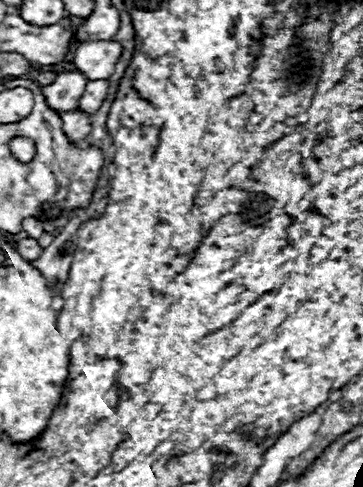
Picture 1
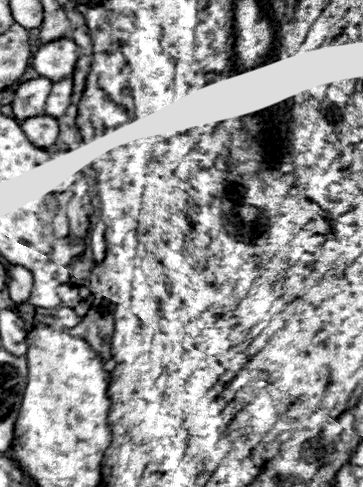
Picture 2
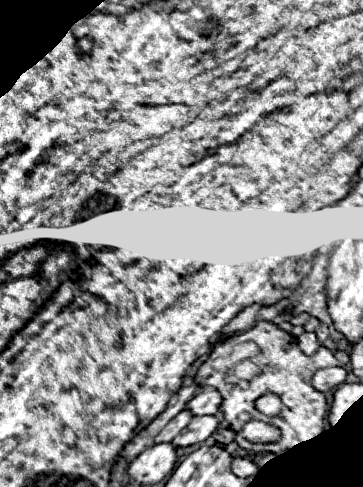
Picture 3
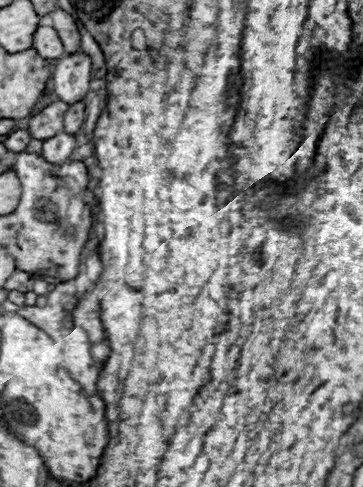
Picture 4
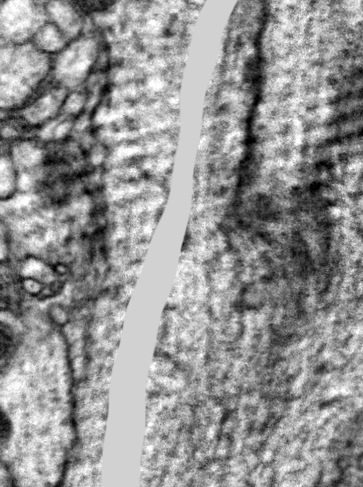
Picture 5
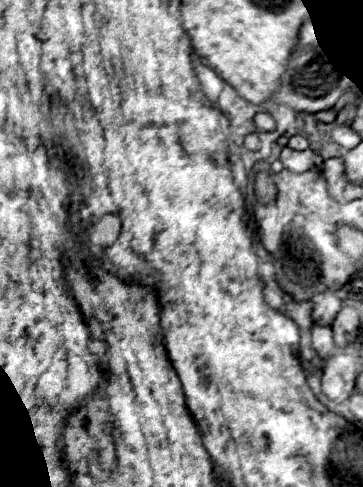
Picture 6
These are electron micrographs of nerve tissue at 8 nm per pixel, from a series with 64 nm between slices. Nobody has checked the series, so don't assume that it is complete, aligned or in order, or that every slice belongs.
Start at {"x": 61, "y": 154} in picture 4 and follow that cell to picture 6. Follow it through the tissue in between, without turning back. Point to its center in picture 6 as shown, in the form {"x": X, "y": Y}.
{"x": 326, "y": 311}

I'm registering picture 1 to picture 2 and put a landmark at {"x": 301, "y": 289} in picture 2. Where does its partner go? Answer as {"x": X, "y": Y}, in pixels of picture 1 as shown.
{"x": 288, "y": 295}

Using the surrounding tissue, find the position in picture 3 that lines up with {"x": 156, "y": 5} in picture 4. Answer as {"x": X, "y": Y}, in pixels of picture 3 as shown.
{"x": 30, "y": 449}

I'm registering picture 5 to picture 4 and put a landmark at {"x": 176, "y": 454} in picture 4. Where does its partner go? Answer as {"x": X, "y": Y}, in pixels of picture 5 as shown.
{"x": 179, "y": 466}

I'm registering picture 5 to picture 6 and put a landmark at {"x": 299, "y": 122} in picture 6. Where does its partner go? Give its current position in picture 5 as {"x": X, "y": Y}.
{"x": 24, "y": 304}

